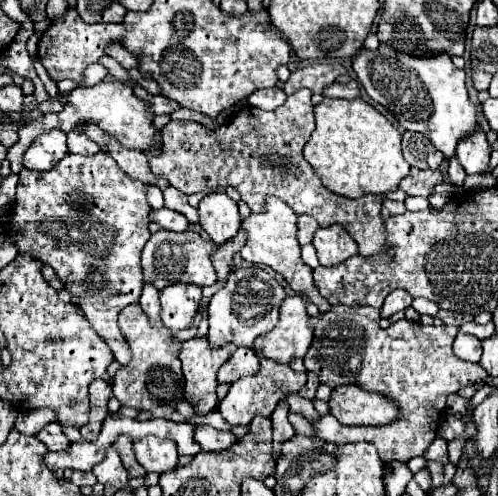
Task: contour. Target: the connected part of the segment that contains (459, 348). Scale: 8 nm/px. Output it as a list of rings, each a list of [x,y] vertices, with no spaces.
[[[458,333],[456,341],[454,341],[454,353],[470,363],[478,363],[480,355],[482,355],[482,347],[480,347],[480,339],[476,335],[468,335],[468,333]]]

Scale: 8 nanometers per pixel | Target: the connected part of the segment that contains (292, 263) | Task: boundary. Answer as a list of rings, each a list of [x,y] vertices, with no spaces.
[[[268,197],[266,203],[266,213],[252,213],[248,219],[242,221],[242,227],[248,233],[248,243],[242,247],[240,255],[242,259],[246,259],[248,263],[256,263],[256,265],[268,265],[272,267],[276,273],[280,273],[284,277],[284,281],[296,291],[302,293],[302,297],[306,297],[308,301],[312,301],[320,313],[326,313],[332,305],[326,301],[326,297],[322,297],[312,281],[312,269],[300,259],[300,245],[298,245],[298,227],[296,227],[296,213],[288,209],[288,205],[284,201],[280,201],[278,197]]]

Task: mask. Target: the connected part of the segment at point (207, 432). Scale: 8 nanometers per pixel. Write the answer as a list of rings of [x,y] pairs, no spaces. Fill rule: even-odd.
[[[196,425],[194,441],[202,447],[202,451],[224,451],[236,441],[236,437],[230,431],[218,431],[210,425]]]

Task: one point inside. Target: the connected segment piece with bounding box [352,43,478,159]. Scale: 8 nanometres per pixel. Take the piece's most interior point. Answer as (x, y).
(427, 95)

